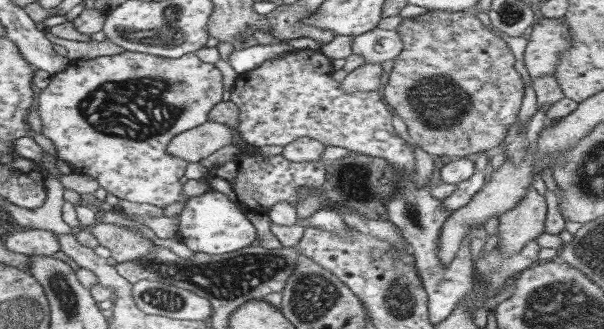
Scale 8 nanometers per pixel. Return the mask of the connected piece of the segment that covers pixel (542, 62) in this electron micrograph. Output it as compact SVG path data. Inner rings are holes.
M538 16L528 29L523 65L531 79L552 76L559 54L569 49L569 33L561 27L561 18Z

